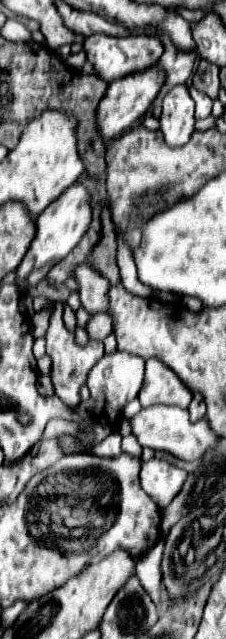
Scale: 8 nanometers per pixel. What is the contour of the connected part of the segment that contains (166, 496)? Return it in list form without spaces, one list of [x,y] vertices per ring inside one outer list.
[[[162,458],[142,462],[140,470],[142,488],[152,496],[152,500],[160,508],[166,508],[166,504],[170,504],[170,500],[180,492],[186,476],[186,470],[180,470]]]

